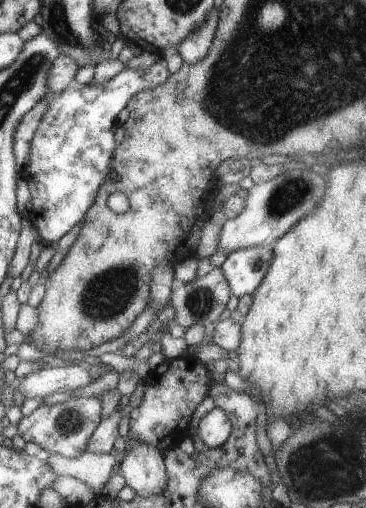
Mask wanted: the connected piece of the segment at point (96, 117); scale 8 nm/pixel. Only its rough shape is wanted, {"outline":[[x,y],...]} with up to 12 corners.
{"outline":[[163,59],[49,105],[21,174],[54,246],[109,175],[116,116],[162,84]]}

